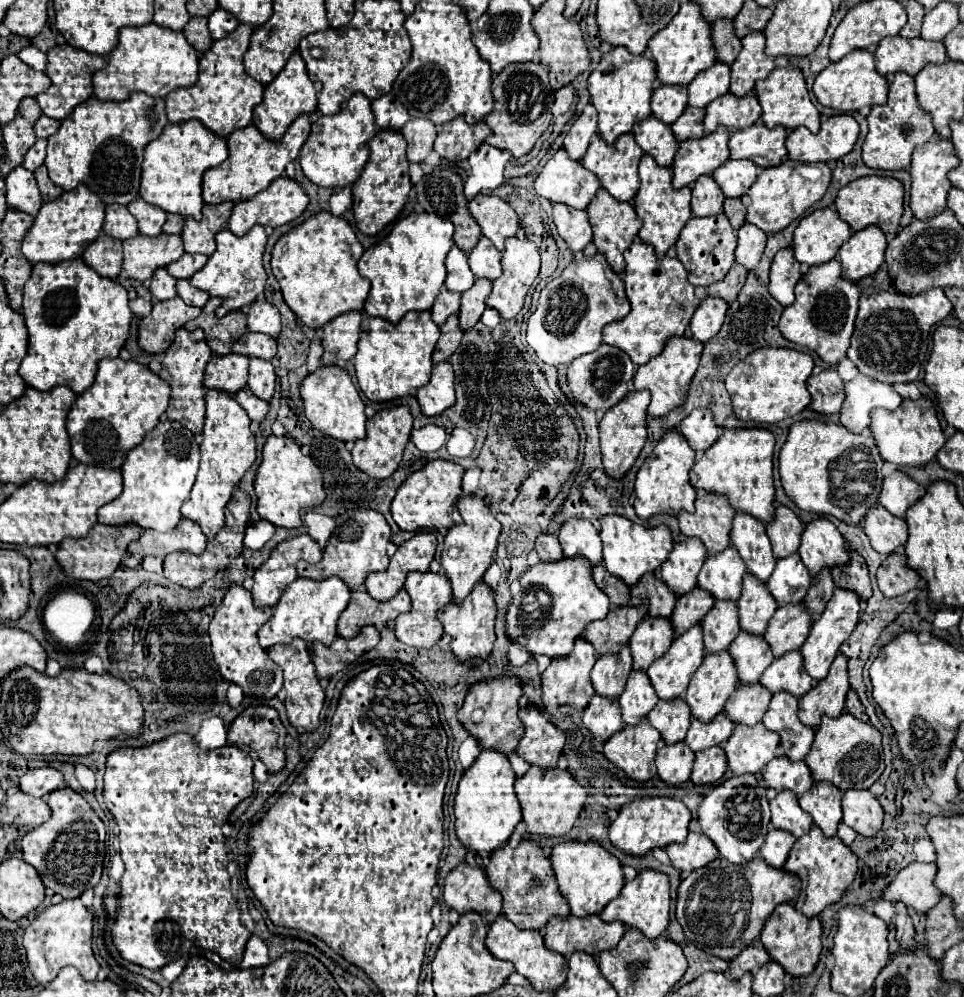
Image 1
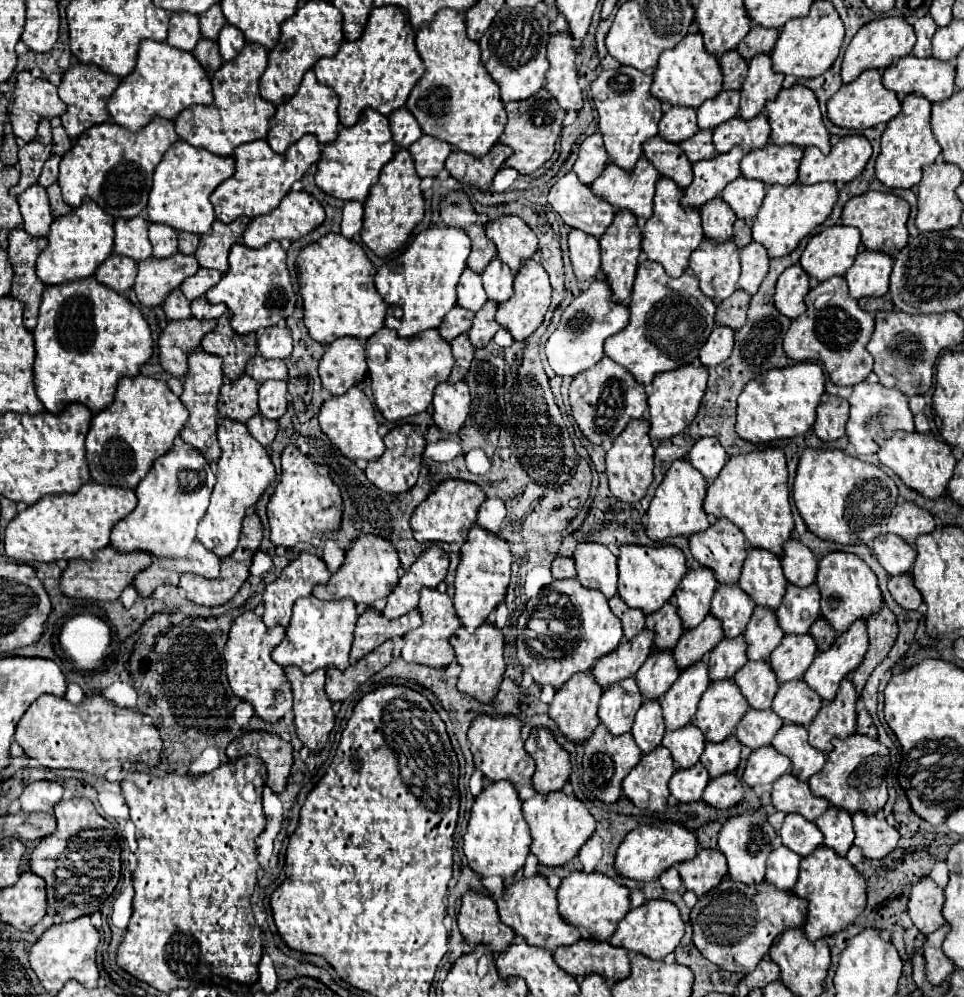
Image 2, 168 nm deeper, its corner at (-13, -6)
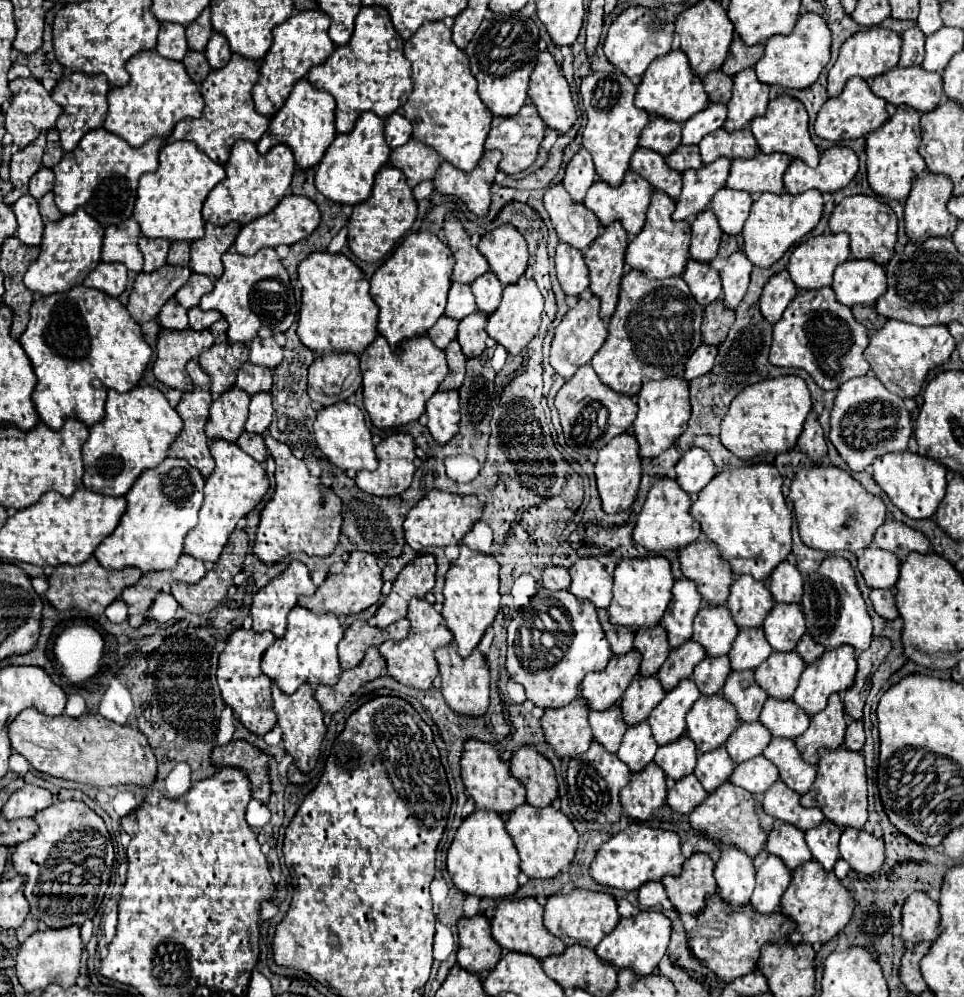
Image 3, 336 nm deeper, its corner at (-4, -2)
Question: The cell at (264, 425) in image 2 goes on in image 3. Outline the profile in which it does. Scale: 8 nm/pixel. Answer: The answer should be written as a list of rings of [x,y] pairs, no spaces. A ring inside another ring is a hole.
[[[243,431],[241,437],[237,439],[237,445],[239,445],[247,455],[251,455],[253,459],[257,459],[257,461],[261,461],[261,463],[263,463],[265,457],[267,457],[265,441],[263,441],[263,437],[257,435],[257,433],[247,433],[247,431]]]

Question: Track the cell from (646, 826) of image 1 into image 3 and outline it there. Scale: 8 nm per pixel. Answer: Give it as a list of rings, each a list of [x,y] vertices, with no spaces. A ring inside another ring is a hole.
[[[631,823],[627,829],[613,835],[595,855],[591,863],[591,877],[607,887],[635,891],[647,881],[659,881],[663,875],[681,873],[685,857],[681,853],[681,839],[675,831],[651,829],[639,823]]]

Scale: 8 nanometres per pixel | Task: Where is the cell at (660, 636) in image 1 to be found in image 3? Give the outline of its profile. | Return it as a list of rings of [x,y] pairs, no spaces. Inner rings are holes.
[[[635,675],[621,699],[625,723],[631,725],[631,723],[645,721],[649,717],[649,711],[653,711],[653,707],[663,699],[663,695],[665,689],[657,679],[657,675],[651,677]]]

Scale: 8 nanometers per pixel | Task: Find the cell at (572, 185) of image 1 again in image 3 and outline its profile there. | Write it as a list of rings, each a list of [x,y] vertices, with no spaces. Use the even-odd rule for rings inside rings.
[[[553,183],[547,187],[543,203],[561,241],[583,251],[599,235],[601,223],[597,215],[593,215],[593,211],[583,203],[573,201],[563,183]]]

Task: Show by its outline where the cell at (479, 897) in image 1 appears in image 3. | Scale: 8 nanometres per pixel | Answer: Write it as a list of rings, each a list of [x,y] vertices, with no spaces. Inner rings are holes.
[[[485,915],[461,917],[457,923],[459,933],[459,951],[457,963],[473,973],[483,973],[495,967],[501,959],[503,949],[495,943],[489,927],[489,919]]]

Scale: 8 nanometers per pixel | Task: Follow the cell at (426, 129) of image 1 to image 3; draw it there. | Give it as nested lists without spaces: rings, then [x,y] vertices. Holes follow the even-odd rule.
[[[411,139],[409,143],[391,151],[389,163],[405,173],[409,187],[415,187],[425,179],[433,179],[441,165],[441,157],[437,151],[433,151],[433,147]]]

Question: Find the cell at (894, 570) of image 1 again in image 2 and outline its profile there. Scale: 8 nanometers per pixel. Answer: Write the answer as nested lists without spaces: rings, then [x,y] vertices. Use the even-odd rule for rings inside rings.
[[[896,575],[888,581],[888,591],[894,601],[904,609],[918,609],[922,605],[922,595],[914,587],[910,575]]]

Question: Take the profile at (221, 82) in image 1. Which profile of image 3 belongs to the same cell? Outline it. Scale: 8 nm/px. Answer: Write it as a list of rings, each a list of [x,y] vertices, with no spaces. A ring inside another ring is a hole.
[[[233,53],[229,63],[221,69],[213,69],[207,79],[201,83],[201,95],[205,99],[205,109],[199,119],[185,117],[181,119],[171,133],[171,139],[193,141],[205,155],[215,163],[225,163],[235,141],[247,139],[257,143],[261,135],[269,129],[269,119],[255,111],[251,89],[259,79],[259,67],[255,59],[243,59],[239,53]]]

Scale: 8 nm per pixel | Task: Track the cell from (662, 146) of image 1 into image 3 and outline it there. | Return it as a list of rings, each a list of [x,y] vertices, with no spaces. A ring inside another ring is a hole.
[[[637,147],[637,151],[631,155],[631,169],[645,177],[655,189],[665,191],[671,199],[677,199],[681,195],[681,173],[671,169],[665,157],[657,151]]]

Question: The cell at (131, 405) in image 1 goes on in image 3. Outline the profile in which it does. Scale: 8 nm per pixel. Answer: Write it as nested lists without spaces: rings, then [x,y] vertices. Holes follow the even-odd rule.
[[[137,385],[125,393],[111,389],[105,417],[89,427],[89,439],[83,445],[83,485],[95,493],[125,495],[141,471],[157,467],[167,457],[167,449],[181,427],[183,421],[157,387]]]

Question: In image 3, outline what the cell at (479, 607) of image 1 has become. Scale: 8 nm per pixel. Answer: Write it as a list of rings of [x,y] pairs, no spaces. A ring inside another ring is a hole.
[[[451,641],[449,645],[443,645],[435,651],[435,659],[439,663],[439,671],[443,677],[441,691],[449,707],[459,715],[471,715],[471,717],[483,715],[489,707],[489,681],[491,681],[485,655],[479,649],[473,649],[469,657],[461,657],[457,653],[457,645]]]

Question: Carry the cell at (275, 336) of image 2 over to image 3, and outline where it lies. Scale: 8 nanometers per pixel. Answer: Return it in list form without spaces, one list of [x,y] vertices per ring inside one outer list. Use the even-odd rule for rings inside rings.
[[[255,337],[251,341],[251,353],[249,353],[249,361],[255,365],[267,365],[267,367],[277,367],[283,359],[283,351],[281,347],[275,343],[273,337],[269,339],[261,339]]]

